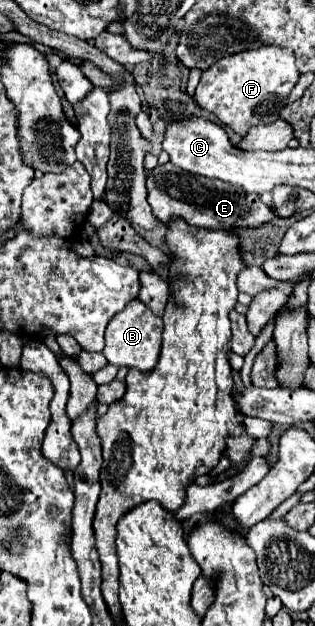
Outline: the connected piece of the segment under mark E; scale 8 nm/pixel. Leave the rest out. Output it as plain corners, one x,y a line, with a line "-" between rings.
165,163
149,171
147,201
153,209
153,215
165,225
171,223
171,219
183,219
193,227
231,231
243,227
261,227
273,219
273,211
259,199
257,193
247,193
237,185
227,185
219,179
191,175
173,163

